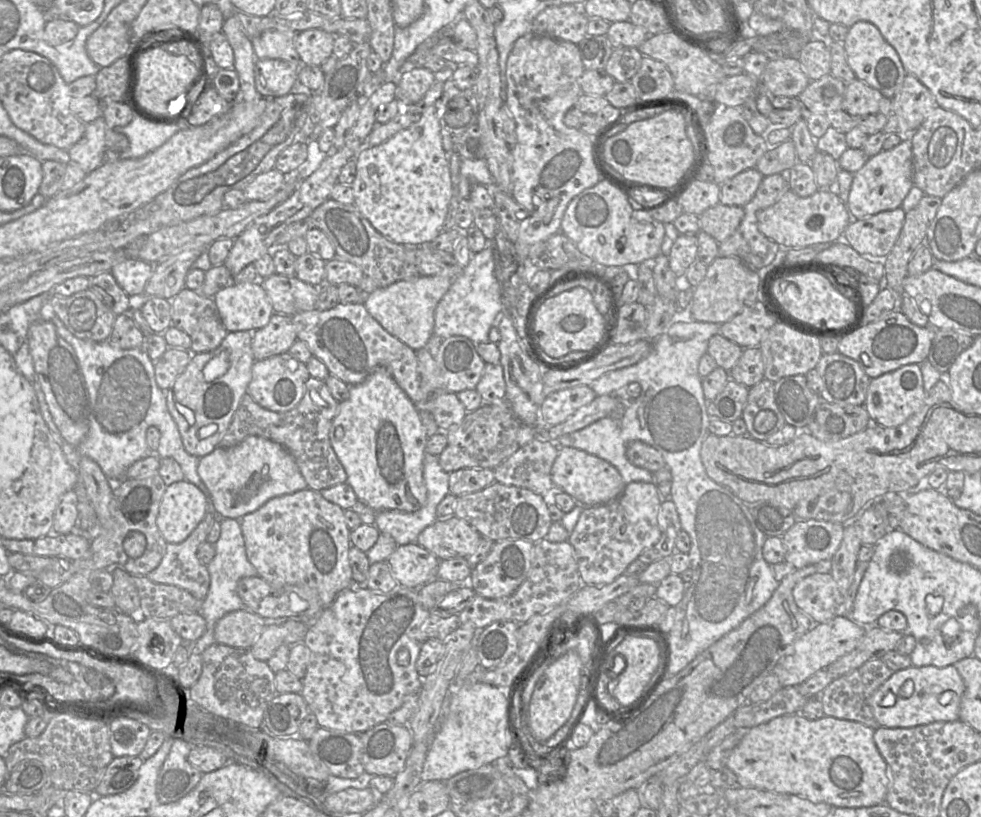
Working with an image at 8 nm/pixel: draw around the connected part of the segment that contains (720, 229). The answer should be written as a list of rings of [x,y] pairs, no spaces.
[[[718,203],[699,215],[700,230],[721,243],[734,233],[743,218],[743,207]]]

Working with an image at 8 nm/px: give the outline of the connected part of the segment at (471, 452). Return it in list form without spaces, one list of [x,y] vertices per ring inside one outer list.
[[[505,400],[484,403],[475,411],[467,412],[461,422],[451,425],[444,432],[447,435],[447,446],[438,456],[438,460],[447,473],[461,468],[494,469],[540,434],[538,426],[520,421]]]

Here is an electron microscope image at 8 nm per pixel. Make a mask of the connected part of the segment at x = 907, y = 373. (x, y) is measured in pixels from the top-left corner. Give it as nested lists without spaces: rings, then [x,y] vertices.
[[[907,364],[894,371],[872,378],[866,394],[864,407],[872,424],[897,427],[918,412],[924,404],[926,391],[920,364]]]

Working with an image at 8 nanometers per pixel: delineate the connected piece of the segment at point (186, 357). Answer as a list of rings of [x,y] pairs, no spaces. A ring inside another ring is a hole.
[[[168,348],[154,361],[155,380],[159,388],[167,390],[185,370],[192,356],[190,349]]]

